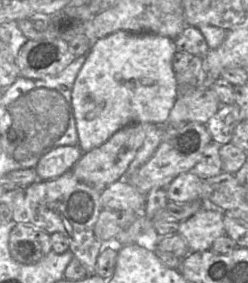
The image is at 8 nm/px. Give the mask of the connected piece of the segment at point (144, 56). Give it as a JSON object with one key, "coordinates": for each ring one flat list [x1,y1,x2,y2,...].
{"coordinates":[[117,31,93,42,71,93,77,146,83,153,101,146,118,130,132,123,161,126,168,122,179,97,172,67,176,52,173,39,153,33]]}

